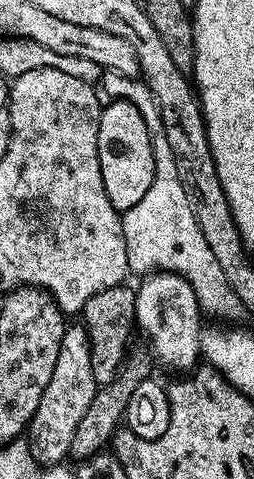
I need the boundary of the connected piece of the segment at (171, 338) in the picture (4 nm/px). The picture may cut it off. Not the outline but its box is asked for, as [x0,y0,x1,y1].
[135,272,202,372]

